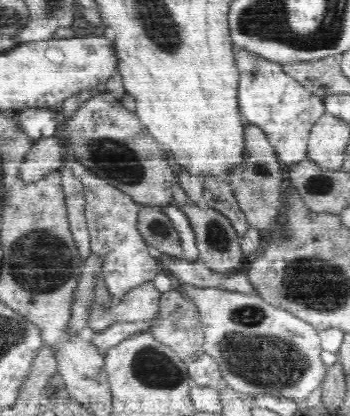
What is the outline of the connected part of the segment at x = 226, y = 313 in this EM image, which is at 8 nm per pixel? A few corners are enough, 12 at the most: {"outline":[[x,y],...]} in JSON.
{"outline":[[180,282],[246,399],[305,399],[320,330],[260,295]]}

